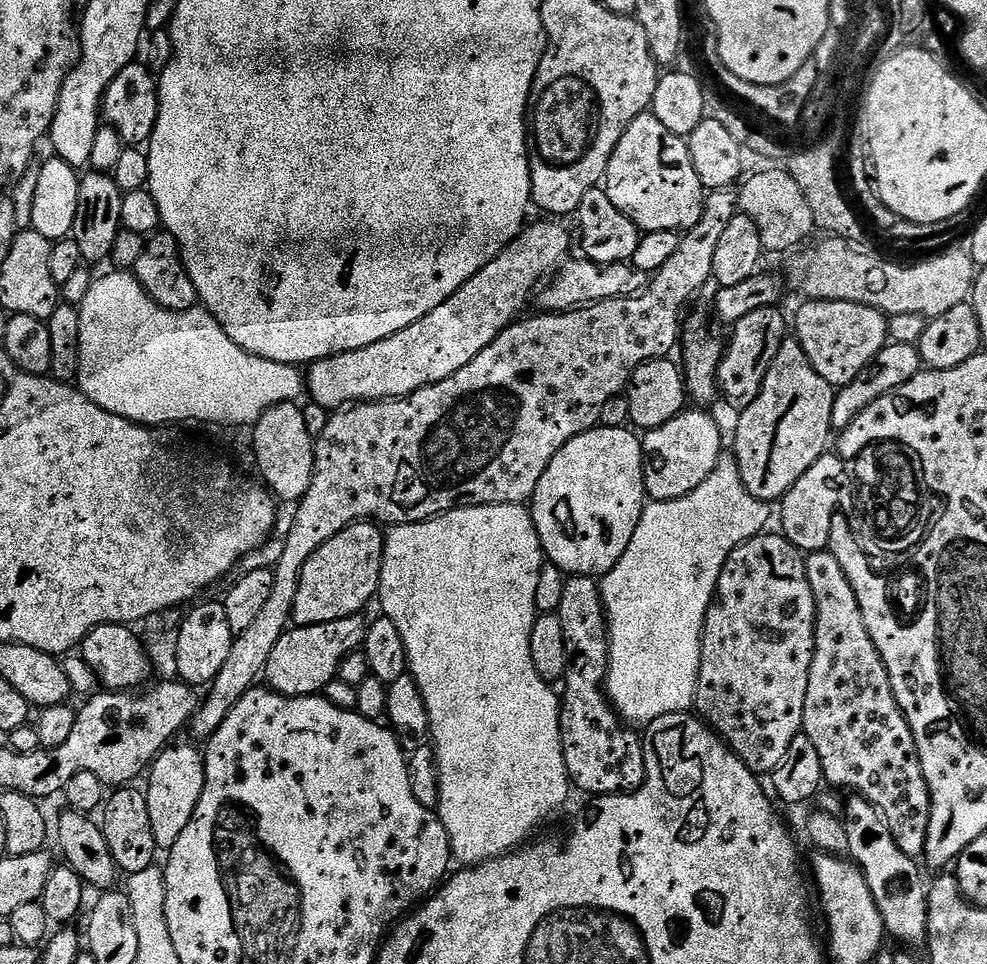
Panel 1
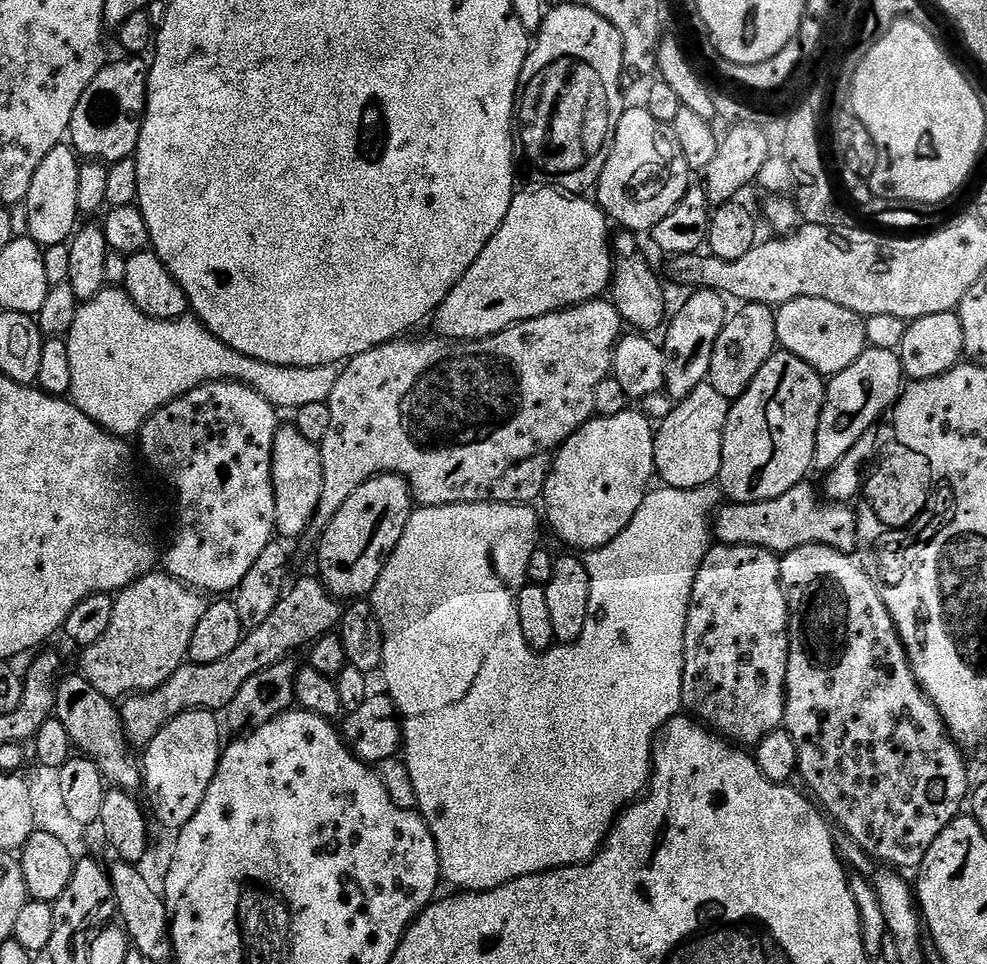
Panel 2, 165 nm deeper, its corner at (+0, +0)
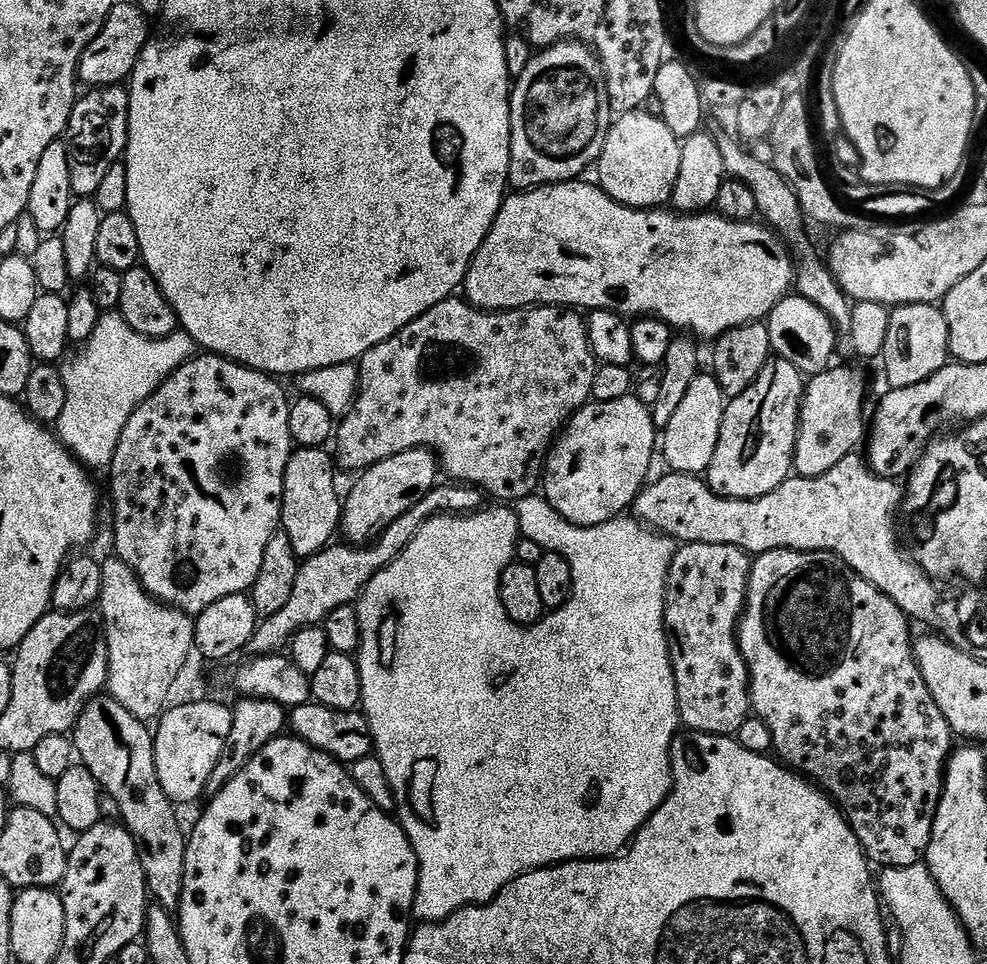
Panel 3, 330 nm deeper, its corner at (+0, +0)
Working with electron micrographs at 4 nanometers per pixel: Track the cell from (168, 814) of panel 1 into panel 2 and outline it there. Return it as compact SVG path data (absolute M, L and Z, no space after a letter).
M205 711L183 712L178 718L174 718L173 720L171 720L171 722L167 724L165 728L163 728L162 730L158 730L158 734L154 737L154 739L152 739L151 742L149 742L148 747L143 749L143 752L142 752L142 792L145 792L145 794L148 795L148 800L146 799L146 804L147 804L147 807L150 809L151 815L154 817L154 820L155 820L154 815L156 815L157 822L160 823L161 826L164 828L173 828L173 830L179 830L179 829L184 828L186 826L186 822L190 822L190 818L194 818L194 814L198 814L198 810L202 806L202 802L206 798L206 794L208 793L208 791L210 790L210 786L214 782L214 778L216 777L216 771L218 770L218 766L220 765L220 753L222 751L222 743L220 744L220 724L218 721L216 721L216 719L218 719L218 716L217 716L217 713L214 713L214 712L205 712Z

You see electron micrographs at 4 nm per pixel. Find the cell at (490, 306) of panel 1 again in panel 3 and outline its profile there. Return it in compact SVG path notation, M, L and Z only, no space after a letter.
M577 178L575 180L567 180L561 184L543 184L541 188L530 188L527 190L516 190L505 199L503 206L500 208L498 218L492 223L490 234L486 234L486 242L482 242L482 246L478 250L478 254L472 257L472 265L466 274L462 285L463 295L468 303L479 308L482 312L509 312L515 308L534 308L537 306L555 306L558 308L567 308L569 310L599 310L601 312L619 312L625 318L655 318L665 320L673 330L687 330L693 337L699 338L701 341L715 341L717 338L729 332L732 328L737 328L743 324L754 324L763 321L774 310L774 306L778 306L778 302L789 295L794 288L794 260L790 255L789 249L786 247L785 241L781 240L771 228L760 222L749 222L747 220L727 220L725 216L717 214L715 211L694 212L691 214L681 214L675 210L649 210L646 208L627 208L622 206L614 198L610 198L595 183L587 184L587 179Z

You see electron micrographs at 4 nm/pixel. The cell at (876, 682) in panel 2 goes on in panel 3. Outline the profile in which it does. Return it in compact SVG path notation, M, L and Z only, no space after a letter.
M783 548L759 553L753 559L748 579L748 602L738 629L740 649L750 673L752 712L769 727L775 755L832 797L833 804L843 812L864 848L864 855L873 865L880 864L881 869L914 866L927 857L938 802L944 792L944 770L954 751L953 730L946 718L942 718L938 702L930 698L930 690L926 690L926 682L916 665L916 655L912 653L914 632L908 629L908 624L910 617L889 596L882 594L882 590L846 566L841 556L835 556L833 552L793 552L790 548Z

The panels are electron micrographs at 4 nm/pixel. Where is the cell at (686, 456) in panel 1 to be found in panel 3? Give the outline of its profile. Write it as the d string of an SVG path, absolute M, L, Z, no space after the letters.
M697 374L683 395L678 410L674 410L674 418L670 418L670 422L662 430L662 452L664 448L664 460L671 471L707 473L714 458L714 450L718 446L725 407L726 397L722 386L718 386L716 377L711 374Z

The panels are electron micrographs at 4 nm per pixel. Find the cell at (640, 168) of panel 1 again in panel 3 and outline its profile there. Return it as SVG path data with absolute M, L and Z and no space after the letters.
M644 111L617 115L598 161L599 188L627 208L663 209L672 199L674 182L678 182L680 145L670 126L658 117Z

